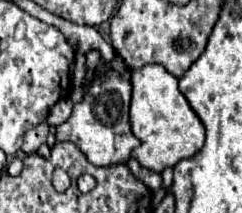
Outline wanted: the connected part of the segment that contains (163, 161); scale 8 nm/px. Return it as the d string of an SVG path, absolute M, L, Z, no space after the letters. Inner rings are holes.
M145 65L141 69L131 71L131 83L133 83L133 97L131 97L129 119L135 137L141 139L141 145L133 151L133 157L153 171L163 171L165 167L173 167L177 161L193 157L205 143L205 127L197 113L191 109L185 95L179 91L177 79L161 65Z

